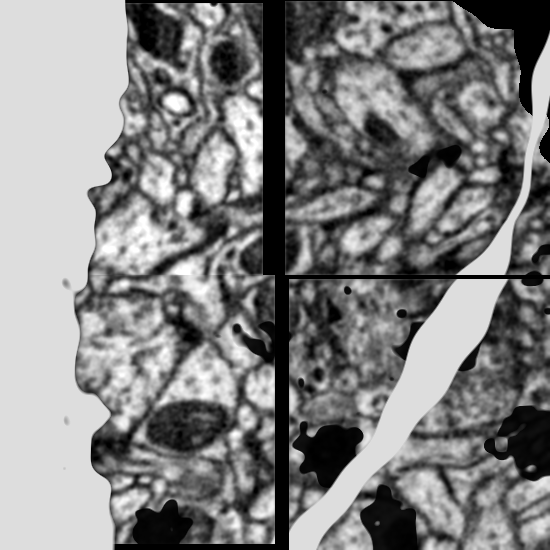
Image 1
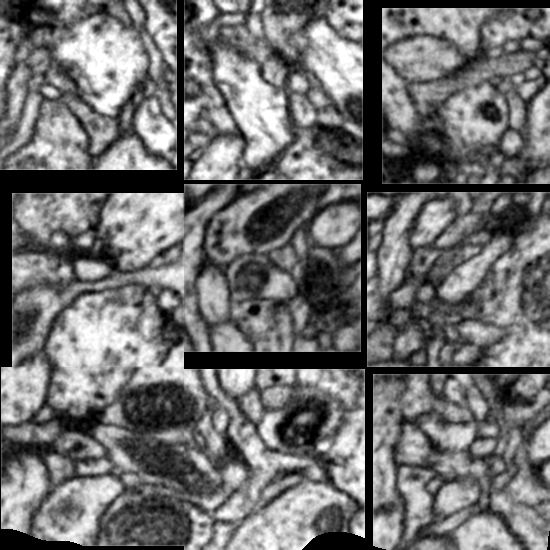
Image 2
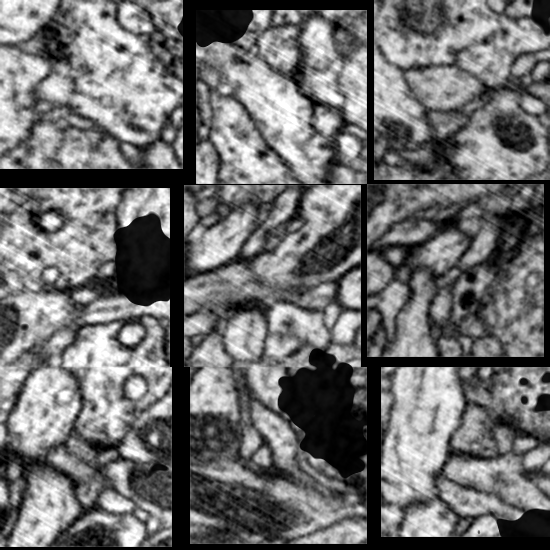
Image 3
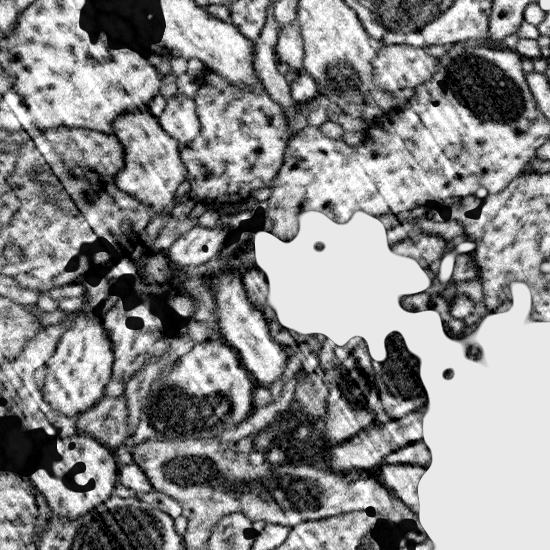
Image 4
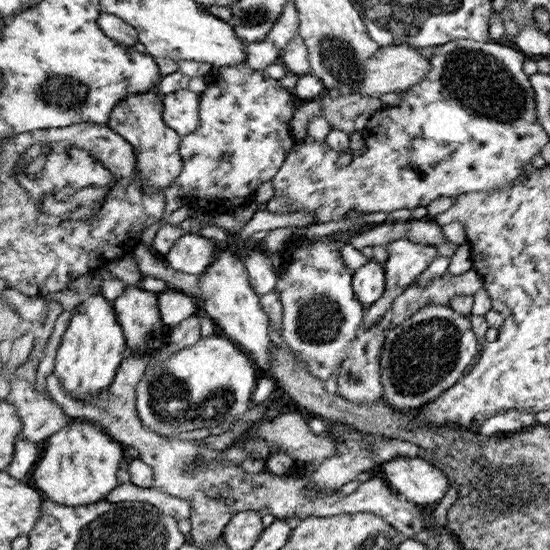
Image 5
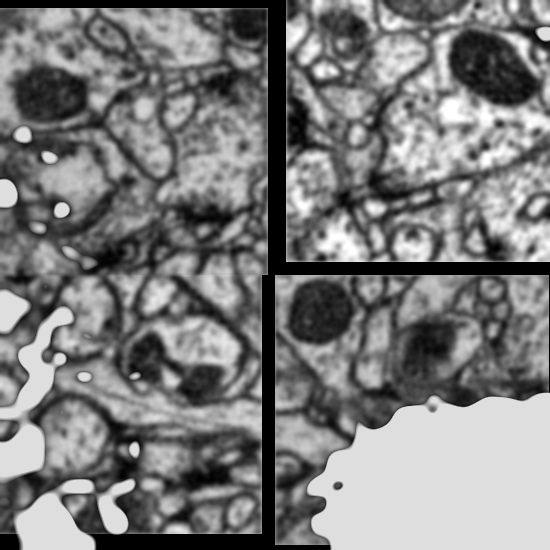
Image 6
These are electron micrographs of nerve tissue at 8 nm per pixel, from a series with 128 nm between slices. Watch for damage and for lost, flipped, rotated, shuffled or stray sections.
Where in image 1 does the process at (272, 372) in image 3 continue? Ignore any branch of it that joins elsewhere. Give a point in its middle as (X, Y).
(270, 391)

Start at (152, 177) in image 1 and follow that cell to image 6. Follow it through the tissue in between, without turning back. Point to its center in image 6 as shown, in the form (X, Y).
(179, 110)

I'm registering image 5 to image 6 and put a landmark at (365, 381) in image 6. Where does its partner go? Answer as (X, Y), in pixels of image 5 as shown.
(367, 386)

